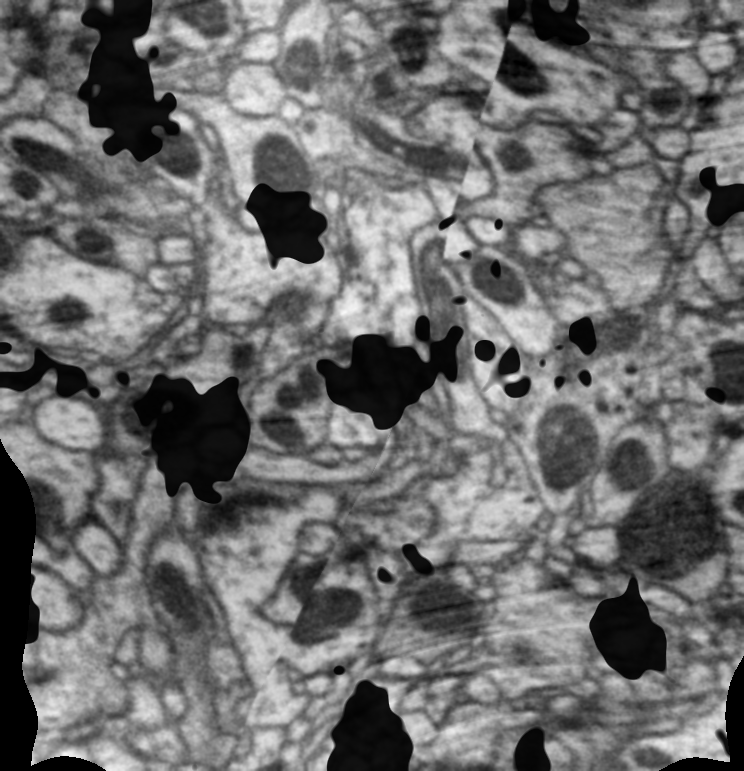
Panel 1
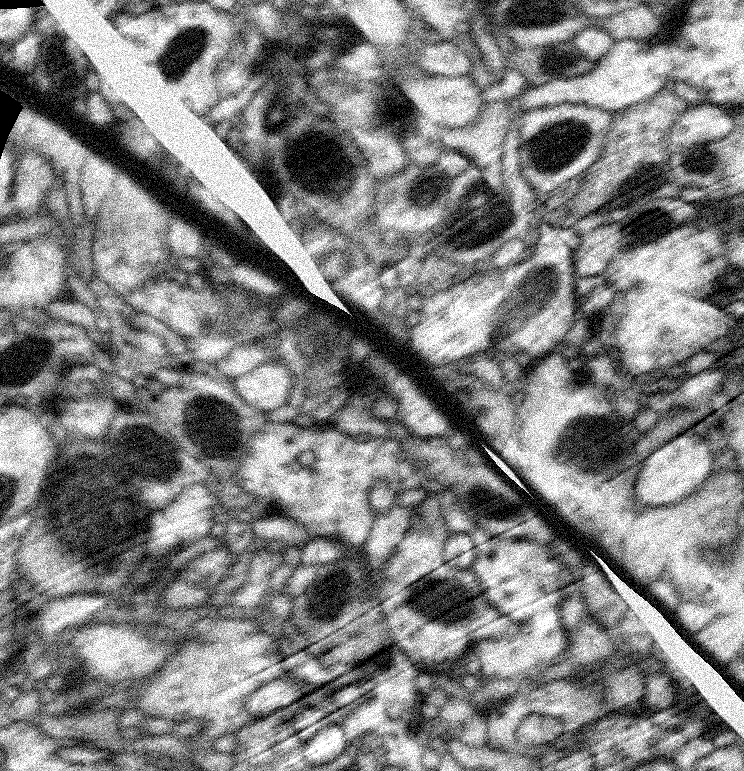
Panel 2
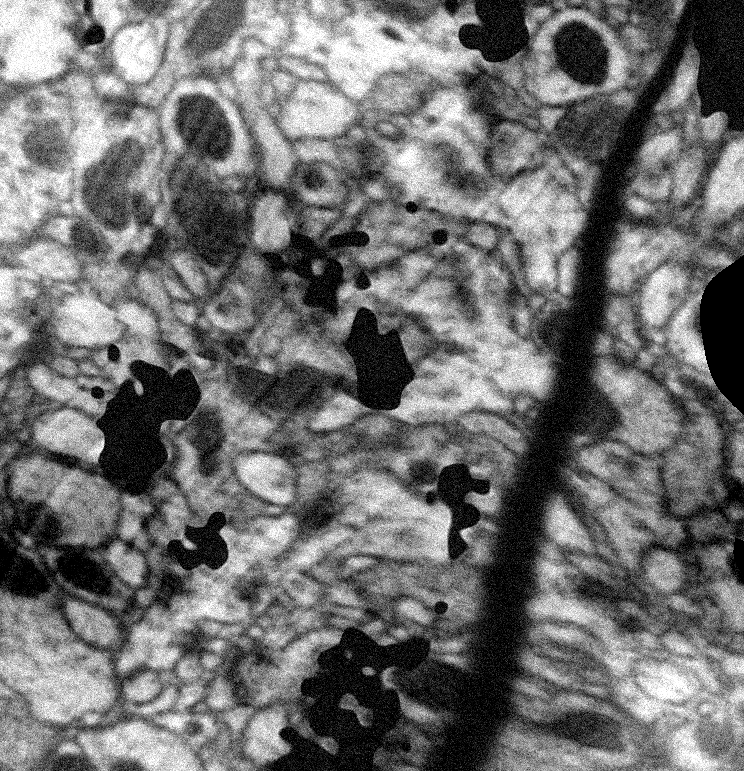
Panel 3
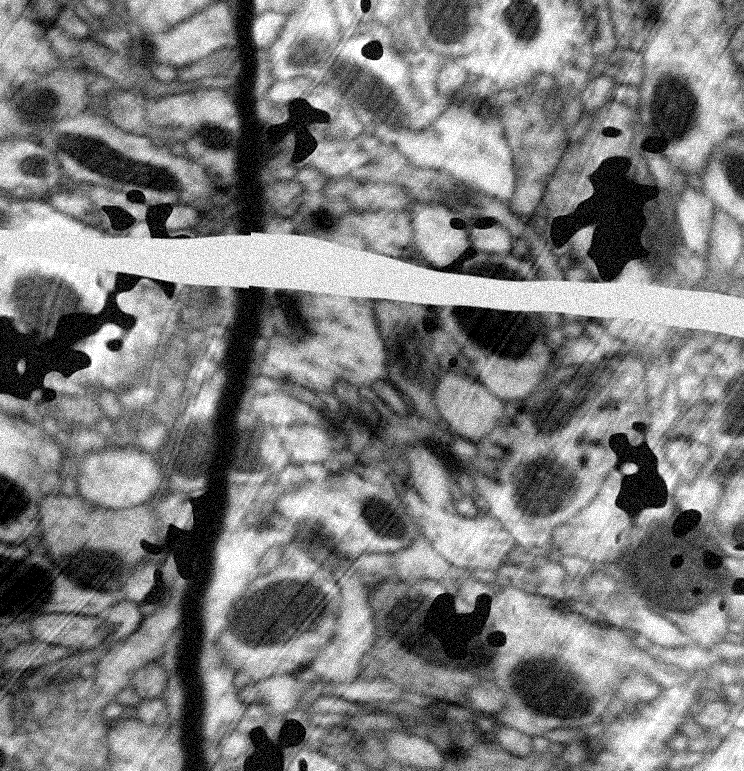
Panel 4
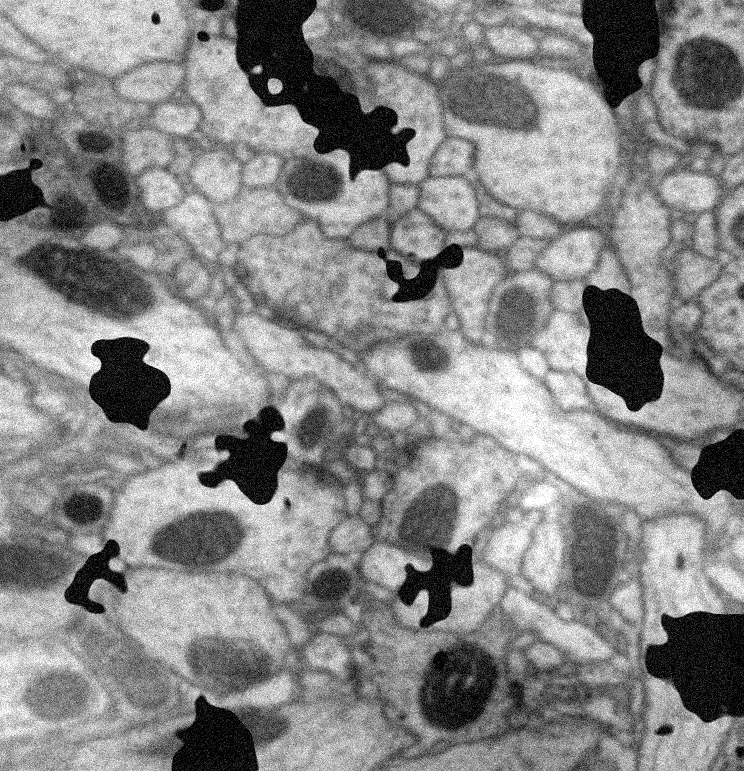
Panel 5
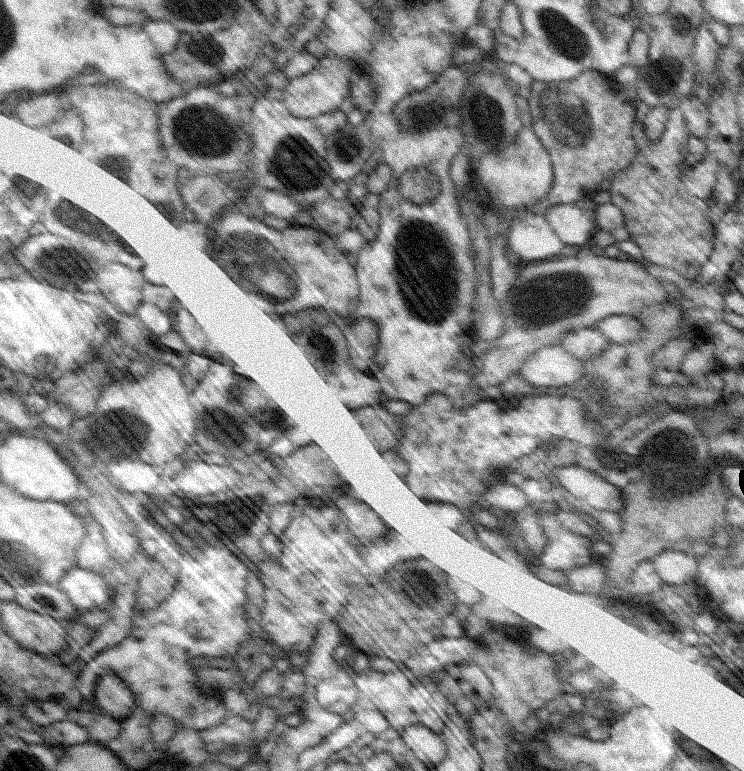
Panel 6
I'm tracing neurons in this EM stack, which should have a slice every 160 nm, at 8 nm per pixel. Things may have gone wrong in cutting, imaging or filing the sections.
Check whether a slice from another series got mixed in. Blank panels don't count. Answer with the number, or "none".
5

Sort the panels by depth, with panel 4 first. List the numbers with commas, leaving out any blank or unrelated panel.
4, 1, 2, 6, 3

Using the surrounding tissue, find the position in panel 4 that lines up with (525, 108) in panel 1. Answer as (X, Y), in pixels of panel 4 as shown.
(529, 57)

